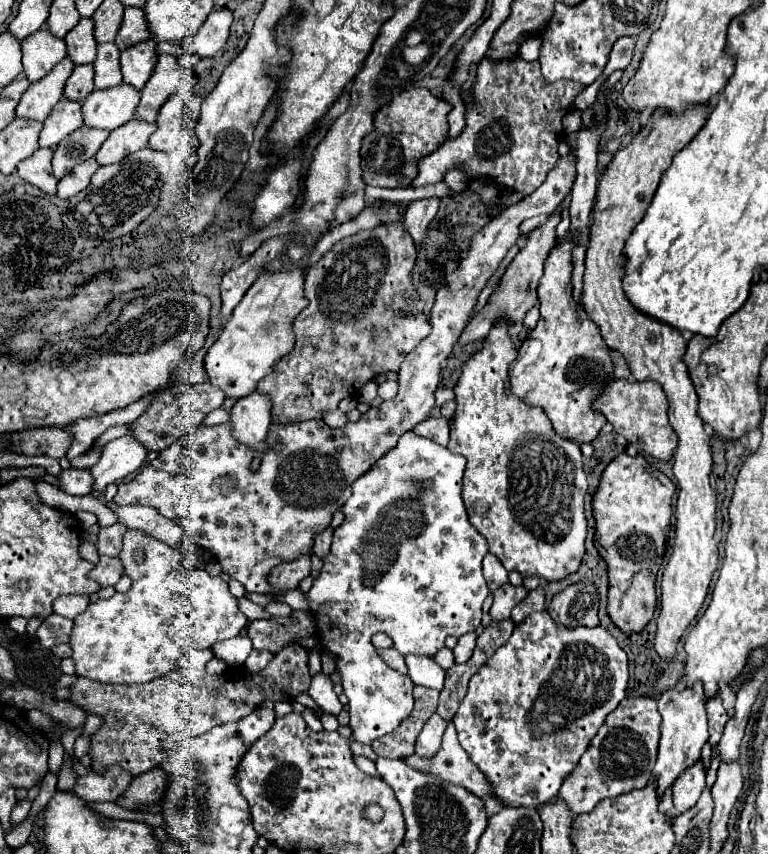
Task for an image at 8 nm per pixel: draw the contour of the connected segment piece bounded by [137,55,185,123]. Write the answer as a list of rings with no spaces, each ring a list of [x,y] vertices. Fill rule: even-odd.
[[[159,55],[159,61],[153,69],[151,79],[141,89],[141,101],[137,107],[137,117],[155,123],[159,107],[169,99],[169,95],[179,87],[185,69],[171,55]]]

